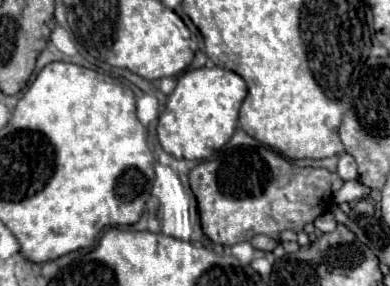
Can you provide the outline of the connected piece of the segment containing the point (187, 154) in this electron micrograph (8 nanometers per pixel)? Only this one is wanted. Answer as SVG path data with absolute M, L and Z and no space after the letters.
M197 68L179 76L177 88L167 98L167 110L159 116L159 142L165 152L185 160L205 160L235 132L241 102L247 96L245 80L225 68Z

